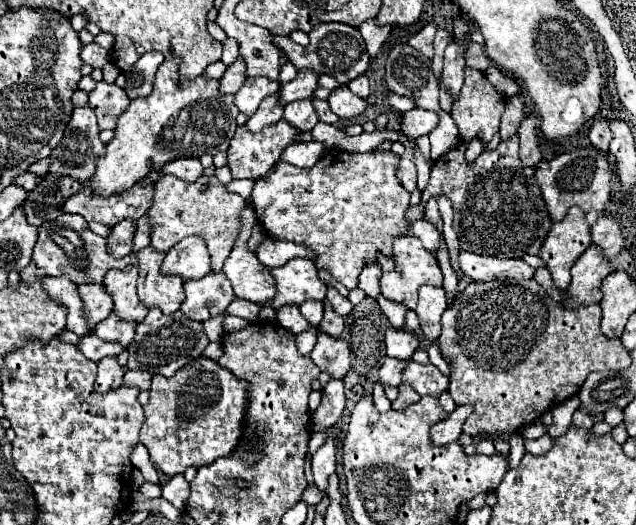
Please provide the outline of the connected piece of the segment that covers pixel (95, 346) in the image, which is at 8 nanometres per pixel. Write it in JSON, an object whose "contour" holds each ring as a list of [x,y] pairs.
{"contour":[[[96,333],[82,337],[78,343],[78,349],[92,361],[100,361],[106,355],[120,355],[124,351],[124,347],[120,347],[120,343],[108,343],[104,339],[100,339]]]}

